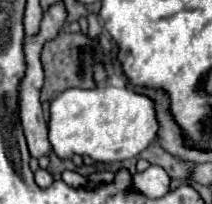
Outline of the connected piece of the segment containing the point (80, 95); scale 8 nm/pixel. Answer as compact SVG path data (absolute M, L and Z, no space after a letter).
M98 87L98 89L66 89L50 103L48 139L52 151L64 161L74 155L90 157L100 163L124 161L138 157L156 139L158 121L154 103L134 93L128 87Z

